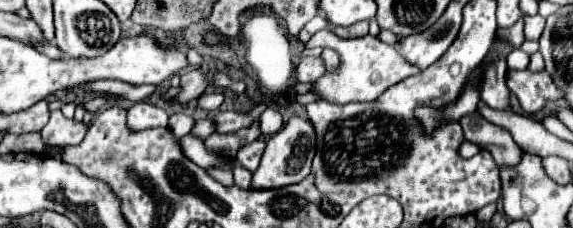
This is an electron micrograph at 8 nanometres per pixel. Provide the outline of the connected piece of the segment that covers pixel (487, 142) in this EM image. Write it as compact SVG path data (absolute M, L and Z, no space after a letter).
M469 113L467 117L461 117L459 123L463 127L465 139L477 143L481 149L487 149L497 165L515 165L521 161L521 149L507 129L489 123L479 113Z

